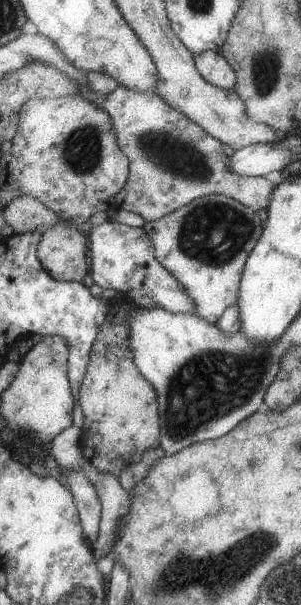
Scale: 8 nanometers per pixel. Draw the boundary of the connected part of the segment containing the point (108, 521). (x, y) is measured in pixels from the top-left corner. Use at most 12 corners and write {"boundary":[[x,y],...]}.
{"boundary":[[90,467],[84,473],[101,507],[98,559],[111,551],[118,520],[130,495],[112,474]]}

